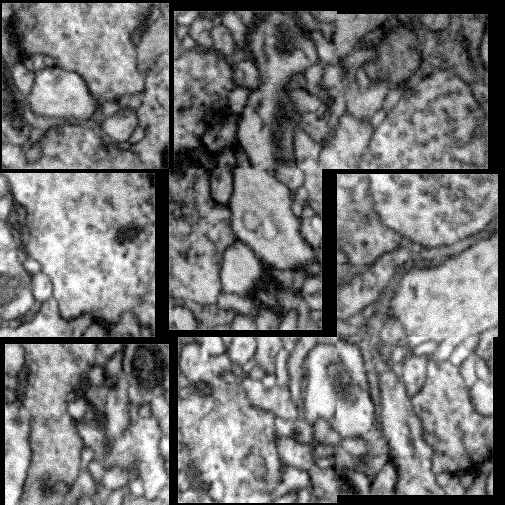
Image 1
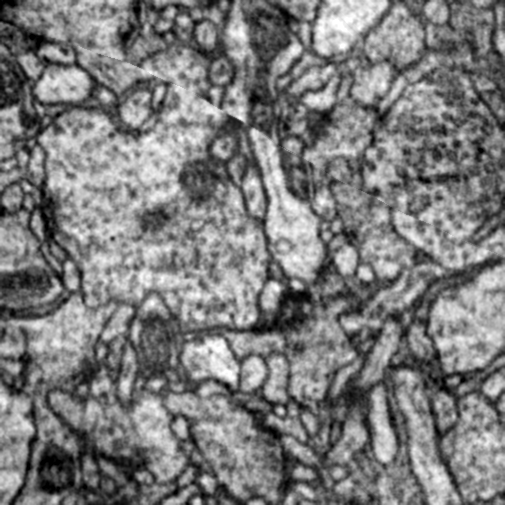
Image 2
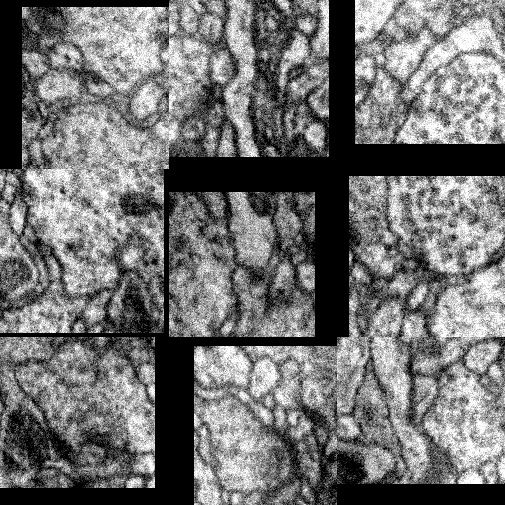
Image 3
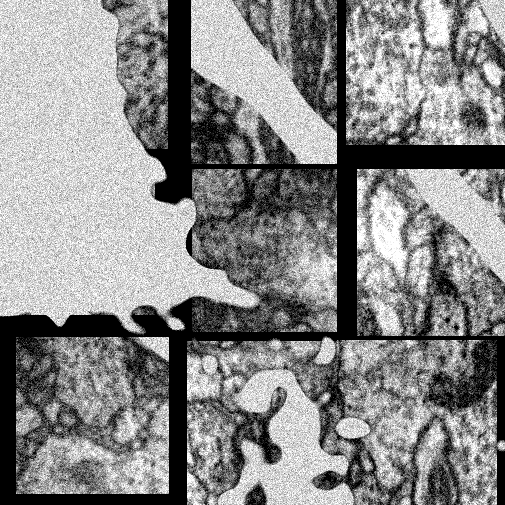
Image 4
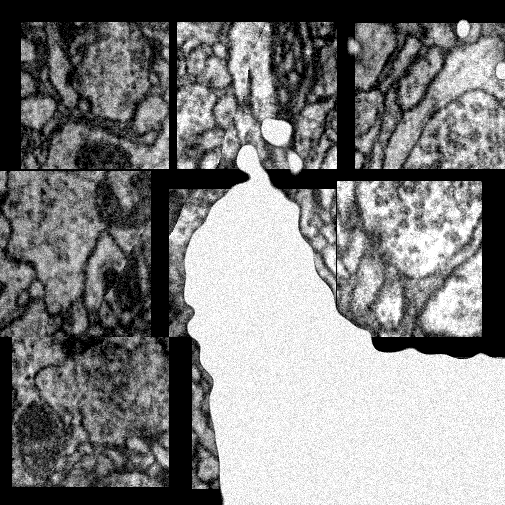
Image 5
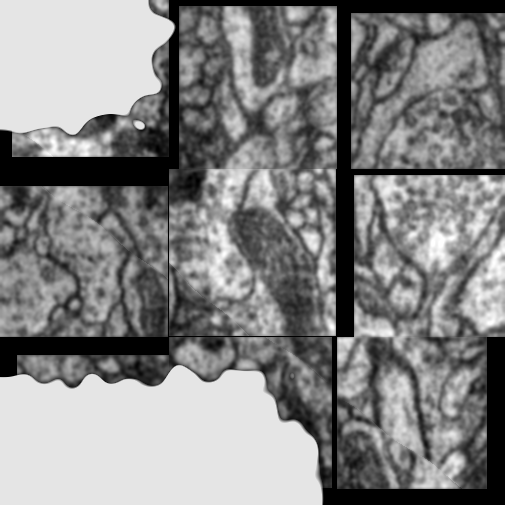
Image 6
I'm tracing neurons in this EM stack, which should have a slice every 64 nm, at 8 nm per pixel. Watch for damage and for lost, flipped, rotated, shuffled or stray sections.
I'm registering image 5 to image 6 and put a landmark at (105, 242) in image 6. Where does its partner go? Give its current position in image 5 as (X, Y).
(67, 230)

